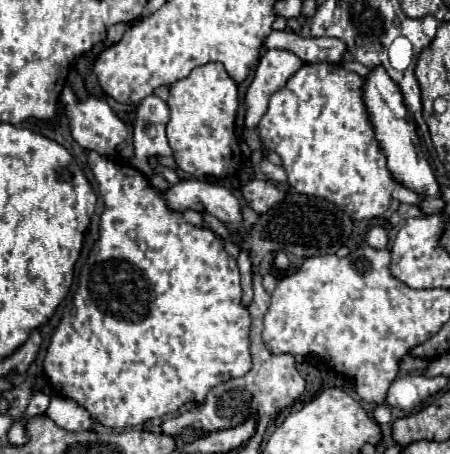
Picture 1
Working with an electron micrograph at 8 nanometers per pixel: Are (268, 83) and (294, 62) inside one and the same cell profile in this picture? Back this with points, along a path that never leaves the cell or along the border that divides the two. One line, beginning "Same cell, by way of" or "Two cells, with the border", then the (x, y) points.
Same cell, by way of (274, 82), (276, 72)

